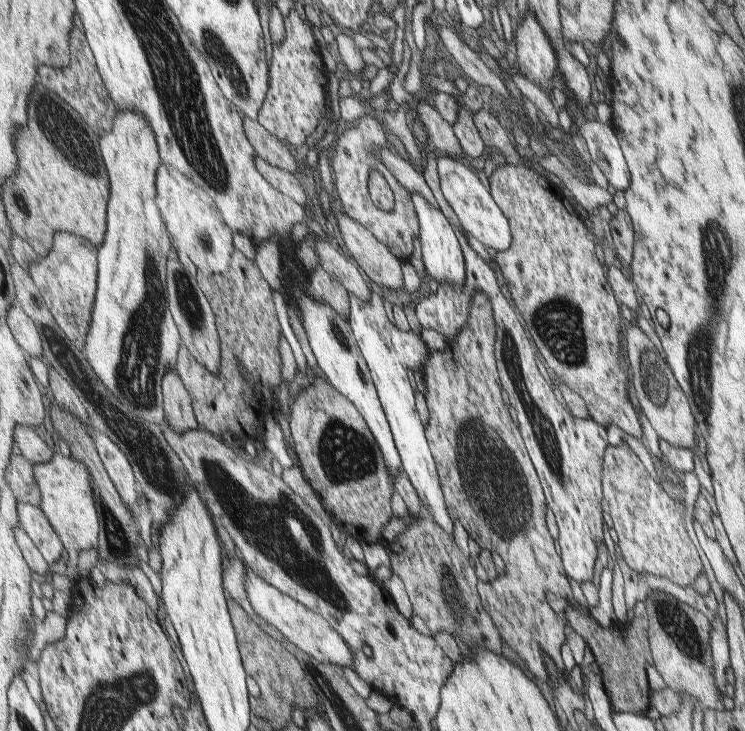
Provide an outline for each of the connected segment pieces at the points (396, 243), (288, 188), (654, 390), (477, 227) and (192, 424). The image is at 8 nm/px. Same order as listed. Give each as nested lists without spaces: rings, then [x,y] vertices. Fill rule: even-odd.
[[[363,116],[356,120],[348,130],[339,130],[335,137],[335,150],[331,154],[330,168],[333,176],[333,185],[336,197],[339,198],[344,213],[359,222],[366,228],[387,250],[401,263],[408,261],[413,248],[413,238],[417,236],[418,220],[413,208],[410,192],[407,192],[389,170],[381,164],[377,158],[377,150],[385,146],[385,136],[381,126],[370,116]],[[369,170],[375,170],[381,174],[381,178],[389,185],[392,192],[393,208],[387,212],[377,208],[367,192],[367,178]]]
[[[259,157],[254,158],[254,165],[255,170],[267,180],[267,184],[271,184],[277,192],[280,192],[283,196],[287,196],[287,198],[291,198],[299,206],[304,206],[307,198],[303,194],[303,190],[301,190],[299,180],[293,174],[279,170],[279,168],[273,168],[271,164],[267,164],[265,160],[261,160]]]
[[[631,325],[625,332],[624,352],[629,362],[631,380],[635,388],[637,406],[655,430],[658,438],[675,448],[694,450],[696,448],[694,416],[688,406],[687,398],[677,384],[671,369],[657,352],[651,340],[637,326]]]
[[[447,156],[436,158],[436,170],[443,198],[453,209],[459,224],[463,226],[463,230],[473,236],[485,248],[492,248],[496,252],[509,248],[510,230],[508,222],[493,202],[490,192],[483,187],[477,176],[469,168],[463,166],[461,162]]]
[[[171,368],[163,378],[163,394],[165,396],[165,425],[183,434],[188,430],[200,428],[193,406],[193,398],[177,368]]]

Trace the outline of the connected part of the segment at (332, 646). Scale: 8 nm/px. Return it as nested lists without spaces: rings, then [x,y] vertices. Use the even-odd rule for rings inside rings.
[[[243,566],[243,568],[245,568],[243,586],[245,587],[247,602],[251,605],[251,610],[257,618],[263,618],[265,624],[271,624],[286,639],[288,646],[301,650],[319,662],[337,665],[338,667],[349,667],[351,660],[353,660],[353,654],[351,654],[349,646],[345,644],[345,640],[327,624],[326,620],[271,586],[263,576],[260,577],[255,571],[249,570],[249,566]]]

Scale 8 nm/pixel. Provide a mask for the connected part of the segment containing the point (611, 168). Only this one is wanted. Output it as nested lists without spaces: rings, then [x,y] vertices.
[[[580,111],[574,116],[574,123],[576,126],[572,131],[579,133],[583,140],[585,140],[587,154],[589,154],[591,162],[595,163],[597,168],[603,172],[603,176],[607,178],[607,182],[611,184],[613,188],[625,192],[627,186],[629,186],[629,170],[612,128],[607,126],[607,124],[603,124],[603,122],[599,122],[597,119],[588,121]]]

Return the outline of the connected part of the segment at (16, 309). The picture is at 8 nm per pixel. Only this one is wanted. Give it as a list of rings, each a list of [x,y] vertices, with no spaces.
[[[18,303],[11,308],[9,324],[11,324],[11,330],[15,332],[15,338],[26,350],[28,356],[37,358],[43,356],[43,340],[41,340],[39,329],[37,330],[38,325]]]

